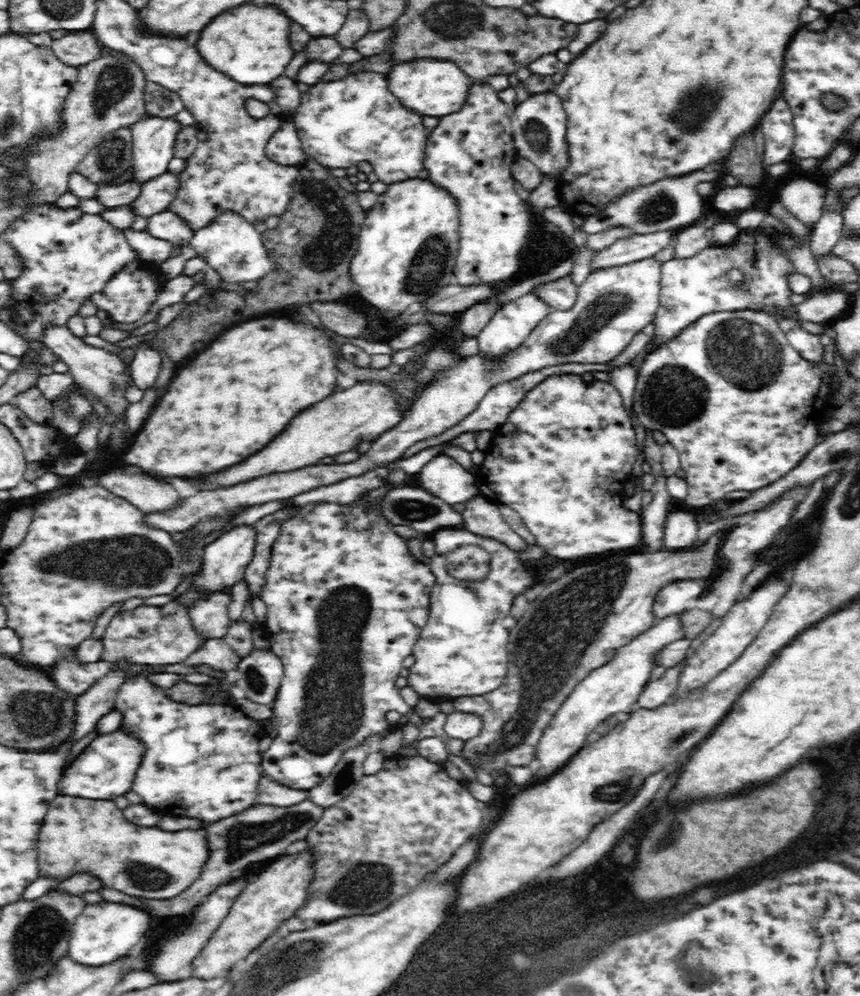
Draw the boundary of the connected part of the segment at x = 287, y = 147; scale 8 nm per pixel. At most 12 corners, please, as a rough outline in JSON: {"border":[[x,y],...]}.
{"border":[[290,117],[270,138],[265,154],[280,165],[306,160]]}

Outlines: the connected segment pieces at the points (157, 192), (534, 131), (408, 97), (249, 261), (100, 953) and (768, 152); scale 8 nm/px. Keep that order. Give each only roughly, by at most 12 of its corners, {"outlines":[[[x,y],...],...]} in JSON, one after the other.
{"outlines":[[[170,171],[146,181],[134,213],[150,218],[174,202],[178,175]],[[552,91],[515,106],[518,156],[544,177],[568,166],[567,114]],[[454,62],[394,64],[387,88],[422,116],[459,111],[473,80]],[[218,213],[189,244],[222,281],[264,279],[275,268],[260,232]],[[88,903],[67,952],[80,965],[112,964],[150,929],[144,909]],[[784,98],[758,126],[766,145],[764,167],[788,160],[795,130]]]}

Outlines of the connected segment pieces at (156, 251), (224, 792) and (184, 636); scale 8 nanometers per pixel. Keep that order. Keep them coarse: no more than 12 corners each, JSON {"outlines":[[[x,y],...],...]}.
{"outlines":[[[123,229],[137,257],[161,264],[171,258],[172,243],[148,231]],[[119,687],[144,746],[131,790],[160,815],[219,821],[256,800],[258,720]],[[175,600],[120,610],[106,662],[164,666],[208,638]]]}

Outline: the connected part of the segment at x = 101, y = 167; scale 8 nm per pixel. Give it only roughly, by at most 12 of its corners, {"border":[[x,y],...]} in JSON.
{"border":[[130,127],[113,130],[75,172],[98,188],[126,183]]}

